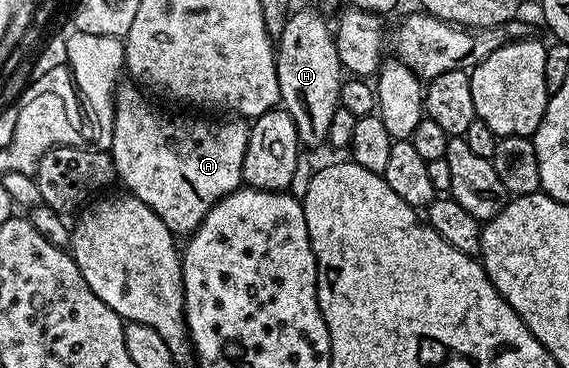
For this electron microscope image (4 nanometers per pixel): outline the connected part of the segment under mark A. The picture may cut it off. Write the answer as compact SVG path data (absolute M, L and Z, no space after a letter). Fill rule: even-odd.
M123 82L116 87L115 90L115 119L111 125L111 161L115 164L115 175L118 183L124 184L126 191L130 195L135 196L141 202L145 202L145 206L149 206L149 210L153 210L153 214L157 214L157 218L161 218L161 222L165 222L165 226L169 226L172 234L190 234L199 227L199 223L209 214L209 210L221 198L225 198L236 188L243 184L243 163L245 162L245 150L247 149L247 134L249 124L243 118L223 118L227 120L194 120L191 116L174 116L171 112L162 112L153 101L147 100L148 93L144 91L138 83Z

